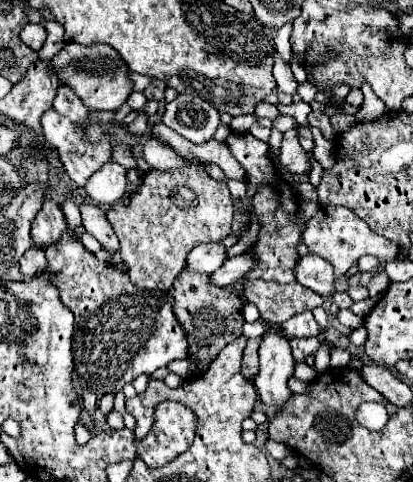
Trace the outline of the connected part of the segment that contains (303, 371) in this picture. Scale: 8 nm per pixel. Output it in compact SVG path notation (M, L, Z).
M296 364L294 376L296 376L298 380L302 380L302 382L312 382L312 380L316 378L316 372L314 372L308 364Z

